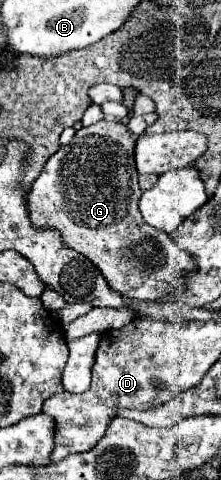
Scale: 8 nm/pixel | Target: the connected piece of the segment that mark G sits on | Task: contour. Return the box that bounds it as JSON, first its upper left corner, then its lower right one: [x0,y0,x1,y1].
[28,119,196,301]

